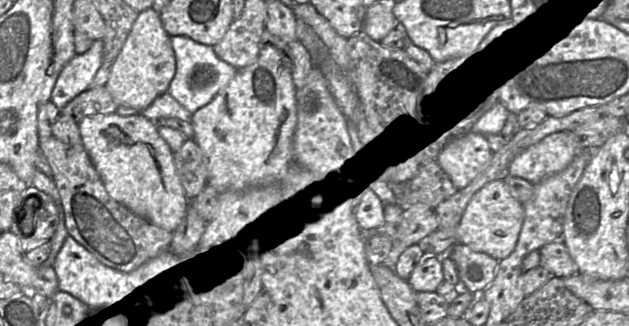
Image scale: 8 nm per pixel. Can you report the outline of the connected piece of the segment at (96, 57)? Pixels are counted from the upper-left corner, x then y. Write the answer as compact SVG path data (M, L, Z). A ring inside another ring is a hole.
M95 40L89 50L73 58L62 68L51 92L51 101L61 110L75 96L88 89L102 65L103 42Z

